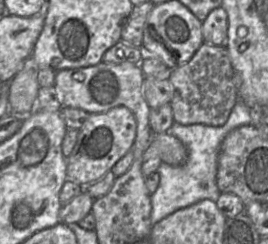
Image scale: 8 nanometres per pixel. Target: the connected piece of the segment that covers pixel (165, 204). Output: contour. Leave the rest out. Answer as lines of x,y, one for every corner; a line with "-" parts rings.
237,101
227,122
222,126
204,124
181,125
174,122
169,132
177,137
187,148
187,161
180,166
172,166
162,162
158,168
160,182
157,190
151,194
152,226
175,211
193,205
201,200
209,199
214,202
219,198
221,191
216,182
217,163
220,147
227,134
235,128
251,125
250,108
242,101

